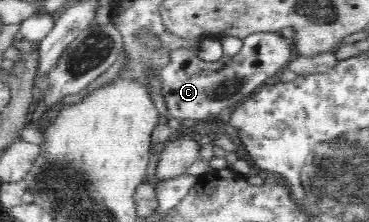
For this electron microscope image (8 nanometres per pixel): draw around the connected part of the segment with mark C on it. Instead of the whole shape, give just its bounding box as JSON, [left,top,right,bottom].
[159,32,295,121]

